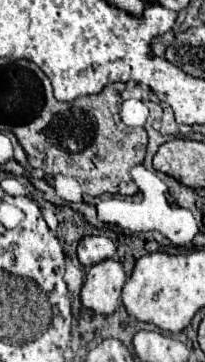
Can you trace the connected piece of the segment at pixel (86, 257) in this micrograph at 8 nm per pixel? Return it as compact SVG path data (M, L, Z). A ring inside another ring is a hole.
M84 236L78 244L78 260L84 268L90 268L116 254L116 246L106 236Z

